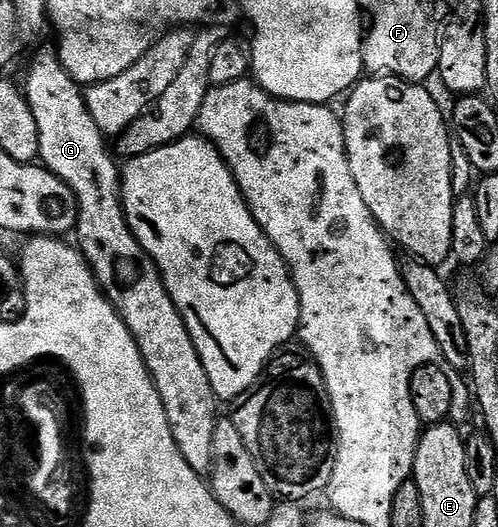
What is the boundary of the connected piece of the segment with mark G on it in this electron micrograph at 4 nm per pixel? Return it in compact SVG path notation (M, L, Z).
M57 53L42 54L31 64L30 71L26 74L24 93L32 108L32 116L36 116L36 128L40 132L38 158L41 165L53 172L61 182L68 184L68 188L74 193L78 205L76 244L86 258L86 263L89 264L98 287L102 289L107 300L114 305L115 312L120 316L120 320L124 320L128 332L140 348L150 378L154 381L156 392L164 404L164 412L172 428L172 440L176 440L176 448L180 448L180 456L188 460L188 464L197 474L209 475L212 464L212 432L220 417L218 411L220 402L214 396L214 389L208 380L208 372L204 372L204 364L196 352L196 344L192 344L192 336L172 296L166 290L166 285L162 283L162 274L136 240L132 228L128 228L120 195L120 166L112 157L111 149L109 152L106 148L107 135L102 133L96 120L92 120L92 114L88 112L86 98L79 83L75 82L74 77L59 62Z

